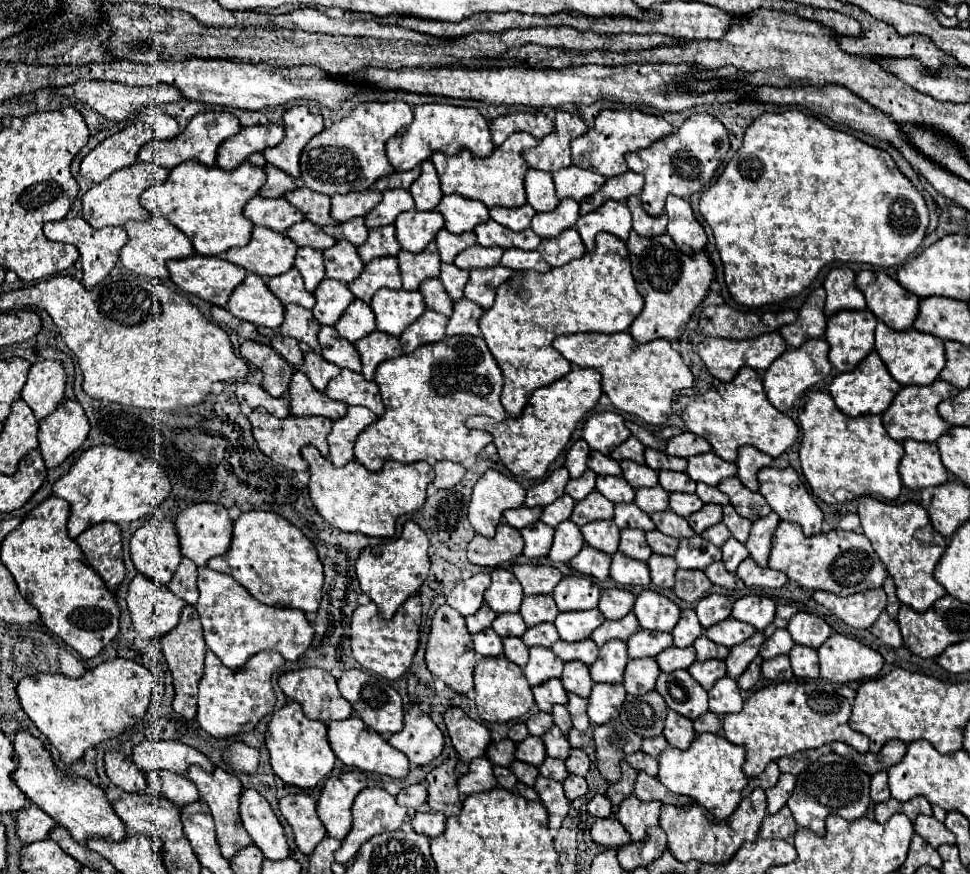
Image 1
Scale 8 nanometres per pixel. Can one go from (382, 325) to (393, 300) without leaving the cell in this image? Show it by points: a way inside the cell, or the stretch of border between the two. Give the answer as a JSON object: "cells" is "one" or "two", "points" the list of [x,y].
{"cells":"one","points":[[394,319]]}

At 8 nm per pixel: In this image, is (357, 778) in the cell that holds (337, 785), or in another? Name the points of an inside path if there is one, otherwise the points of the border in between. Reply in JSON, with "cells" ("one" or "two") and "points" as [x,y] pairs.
{"cells":"one","points":[[346,795]]}

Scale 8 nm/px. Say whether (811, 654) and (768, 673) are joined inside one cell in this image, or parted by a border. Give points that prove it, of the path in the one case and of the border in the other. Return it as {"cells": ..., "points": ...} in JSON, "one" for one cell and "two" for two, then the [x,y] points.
{"cells":"two","points":[[788,655],[790,659],[791,669],[793,670],[795,679]]}

